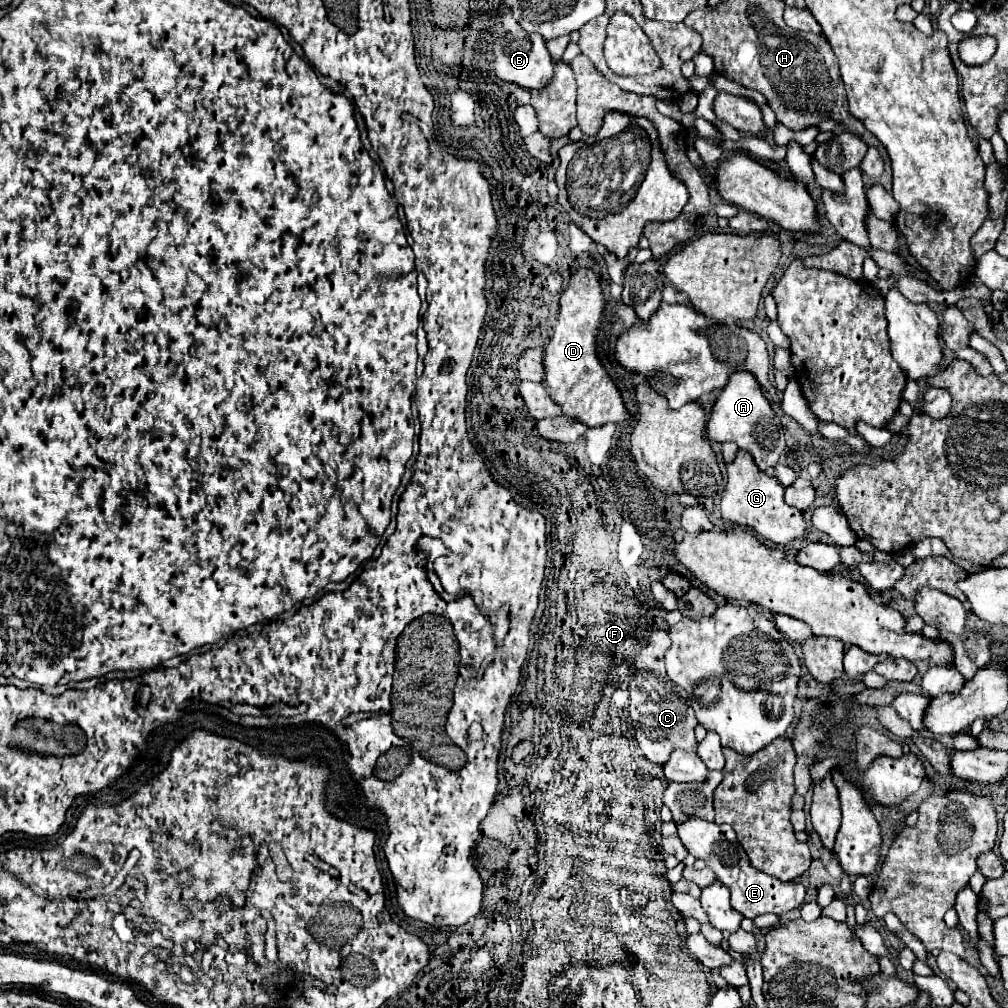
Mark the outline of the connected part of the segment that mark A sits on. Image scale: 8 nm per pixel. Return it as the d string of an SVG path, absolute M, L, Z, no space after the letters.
M736 371L728 377L728 383L724 385L716 403L712 405L712 413L706 425L706 435L710 441L716 443L734 441L740 449L748 451L754 457L754 463L762 471L776 465L780 455L786 453L784 427L776 417L776 413L772 411L766 397L762 395L756 377L748 371Z

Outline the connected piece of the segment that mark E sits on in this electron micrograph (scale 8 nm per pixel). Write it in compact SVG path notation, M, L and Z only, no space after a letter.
M688 817L684 823L678 823L676 827L678 827L676 833L682 845L688 849L688 853L692 853L696 859L704 859L708 867L712 867L712 871L718 875L718 879L726 887L730 887L732 907L740 915L748 919L756 919L758 915L766 915L766 913L774 913L774 915L788 913L802 905L806 897L806 887L800 883L782 883L776 881L774 877L768 877L766 873L752 869L752 865L748 865L748 855L738 845L736 833L730 829L730 825L716 825L700 817Z

